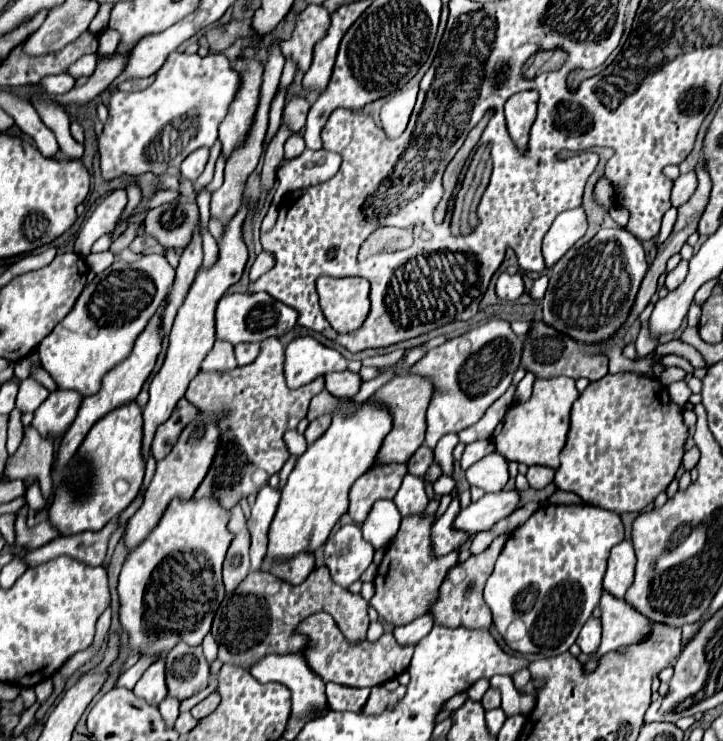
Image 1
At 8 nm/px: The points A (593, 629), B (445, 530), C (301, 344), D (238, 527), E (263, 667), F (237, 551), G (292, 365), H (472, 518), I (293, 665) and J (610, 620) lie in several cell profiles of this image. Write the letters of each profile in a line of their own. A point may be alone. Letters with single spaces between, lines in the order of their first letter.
A
B
C G
D F
E I
H
J

